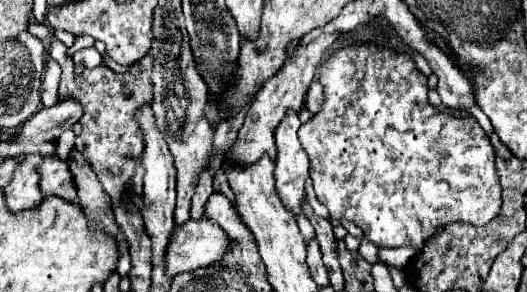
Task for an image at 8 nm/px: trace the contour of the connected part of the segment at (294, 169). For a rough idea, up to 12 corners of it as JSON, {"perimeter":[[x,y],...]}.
{"perimeter":[[291,110],[275,130],[277,190],[303,214],[311,160]]}

